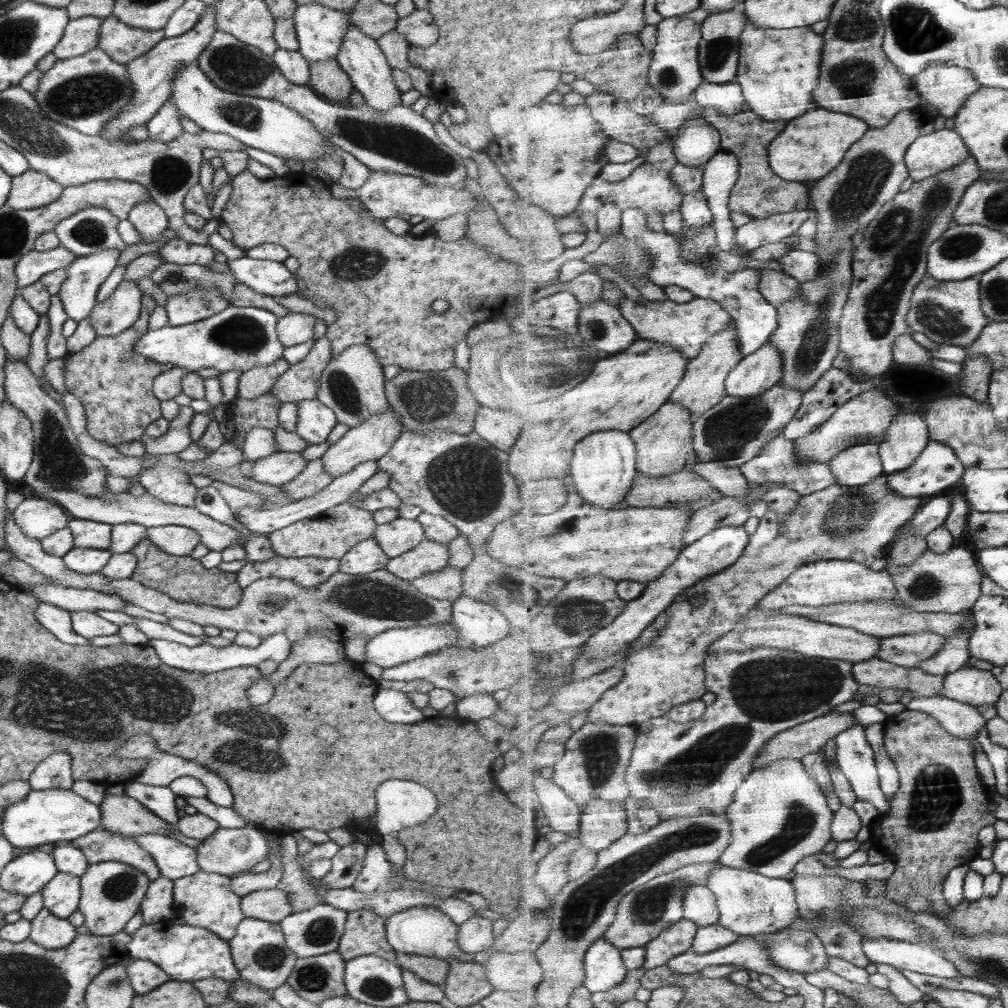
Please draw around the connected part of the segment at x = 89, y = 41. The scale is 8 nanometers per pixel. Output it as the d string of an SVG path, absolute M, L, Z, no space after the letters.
M98 17L69 19L60 42L51 53L62 60L86 54L97 47L102 23L103 19Z

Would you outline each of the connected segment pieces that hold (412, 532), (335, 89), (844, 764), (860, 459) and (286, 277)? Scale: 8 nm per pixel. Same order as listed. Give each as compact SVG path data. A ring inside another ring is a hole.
M398 517L392 522L376 525L372 537L391 559L418 546L425 539L425 532L417 520Z
M336 59L309 62L309 71L308 86L320 96L336 102L348 100L353 84Z
M857 724L840 733L835 739L838 745L838 762L841 769L853 784L859 799L868 801L876 806L876 809L883 816L892 810L892 802L886 796L881 787L881 778L876 760L876 751L867 737L867 726Z
M858 443L848 447L831 461L841 486L862 486L887 475L881 443Z
M248 256L227 260L231 274L242 285L268 296L290 296L299 288L295 276L283 262L258 260Z

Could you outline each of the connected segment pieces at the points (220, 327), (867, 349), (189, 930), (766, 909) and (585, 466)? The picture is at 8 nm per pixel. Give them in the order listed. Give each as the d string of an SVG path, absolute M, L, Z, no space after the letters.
M231 304L214 317L184 326L164 326L148 330L136 342L134 352L153 362L170 364L197 372L214 368L222 373L228 370L246 372L252 368L266 368L283 359L284 346L278 341L276 326L278 318L272 312L253 306L241 307Z
M973 153L971 157L956 168L941 172L916 182L911 189L901 192L879 212L867 228L863 241L855 251L855 281L851 297L847 302L843 321L840 324L842 335L841 351L848 354L851 376L870 375L877 381L894 364L894 342L902 334L908 333L908 313L911 312L912 299L920 282L929 276L929 254L931 246L943 237L944 233L957 224L955 216L967 190L983 176L983 169Z
M169 919L143 924L130 935L130 943L126 945L126 950L130 958L153 962L175 981L221 978L231 983L242 979L234 964L229 942L199 926L175 924Z
M722 864L712 873L707 885L718 897L722 913L720 924L749 938L781 932L802 917L797 889L787 878L769 878L755 871Z
M618 429L594 433L584 442L580 442L580 446L576 446L576 458L572 462L572 478L582 498L591 505L608 510L613 509L618 502L627 500L635 480L640 476L638 449L632 435Z

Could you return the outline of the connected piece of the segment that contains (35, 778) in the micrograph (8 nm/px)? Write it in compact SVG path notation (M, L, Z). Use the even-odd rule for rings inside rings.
M57 750L36 765L27 783L34 790L66 790L73 785L72 773L72 757L65 750Z

